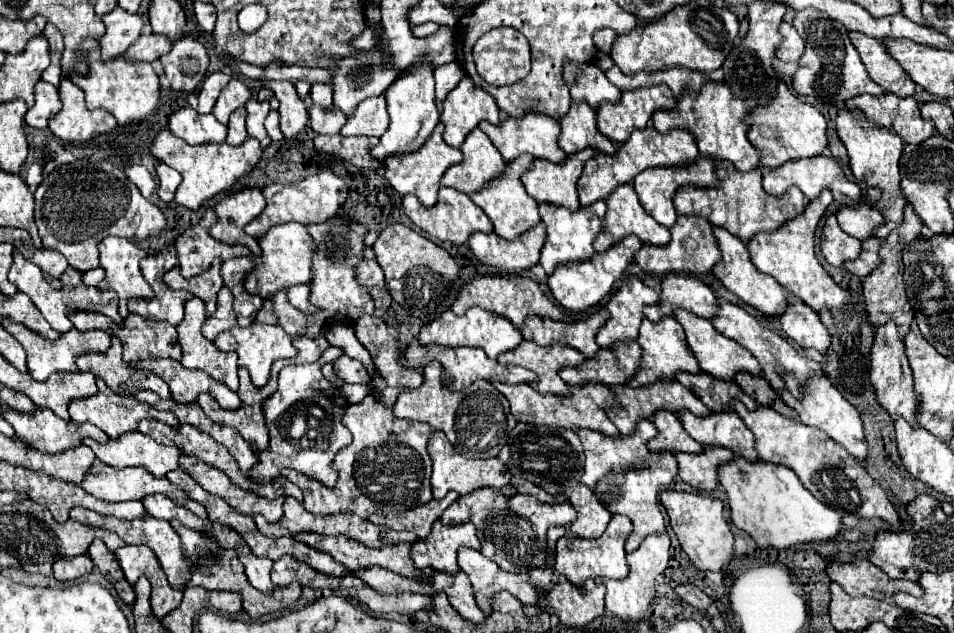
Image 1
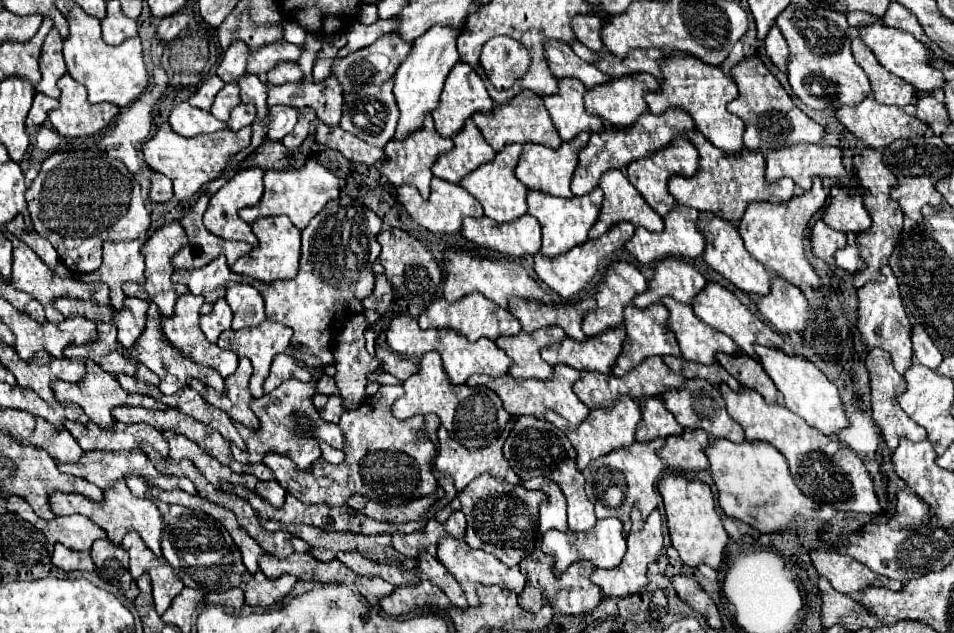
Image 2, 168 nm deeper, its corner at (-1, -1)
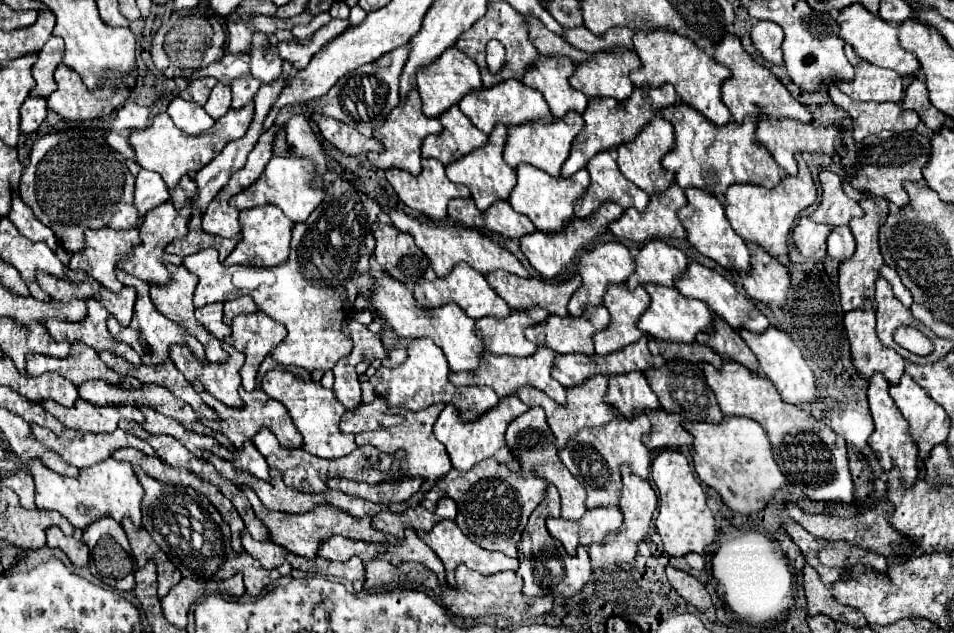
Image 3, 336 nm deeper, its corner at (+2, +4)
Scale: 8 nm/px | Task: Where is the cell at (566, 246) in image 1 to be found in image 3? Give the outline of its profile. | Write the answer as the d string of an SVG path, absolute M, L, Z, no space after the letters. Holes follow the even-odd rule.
M519 164L515 168L517 172L517 184L511 190L507 202L513 206L515 212L529 216L529 220L537 226L541 232L559 232L567 220L573 218L573 202L583 196L583 192L589 186L589 172L581 168L571 178L555 178L547 172L531 166L531 164Z

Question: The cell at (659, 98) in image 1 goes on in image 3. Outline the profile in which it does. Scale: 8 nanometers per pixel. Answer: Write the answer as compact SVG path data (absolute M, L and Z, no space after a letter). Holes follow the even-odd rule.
M613 48L609 52L605 50L599 54L593 54L589 60L575 66L575 72L569 78L569 84L575 90L583 92L587 98L611 96L615 100L625 100L633 92L633 82L629 80L629 72L639 68L639 66L641 66L641 62L639 62L639 56L635 50L627 50L627 48Z

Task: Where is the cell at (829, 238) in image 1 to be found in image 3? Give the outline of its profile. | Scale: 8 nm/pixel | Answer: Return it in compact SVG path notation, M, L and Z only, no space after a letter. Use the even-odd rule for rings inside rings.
M801 218L793 230L793 244L807 258L825 258L825 240L829 232L831 228L827 224L817 224L809 218Z

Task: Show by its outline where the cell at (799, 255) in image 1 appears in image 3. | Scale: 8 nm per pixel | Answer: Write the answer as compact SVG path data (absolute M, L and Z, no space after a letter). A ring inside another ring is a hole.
M795 154L795 160L799 166L797 174L783 176L781 182L771 190L755 186L755 184L733 184L725 192L725 214L727 214L733 230L743 240L749 240L749 242L765 248L775 258L787 256L787 252L789 252L787 236L789 236L789 230L791 230L795 218L799 216L801 210L805 210L807 206L811 206L817 200L817 188L813 184L813 178L811 178L811 172L809 172L805 160L799 154Z

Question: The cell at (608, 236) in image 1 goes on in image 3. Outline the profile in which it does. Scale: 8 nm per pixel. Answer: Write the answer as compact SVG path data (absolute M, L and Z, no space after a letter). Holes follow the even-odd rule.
M609 150L595 154L587 162L587 170L591 174L591 186L587 192L575 200L575 216L587 218L599 204L615 202L621 208L635 206L637 210L645 210L649 204L649 194L629 182L617 168L617 162Z

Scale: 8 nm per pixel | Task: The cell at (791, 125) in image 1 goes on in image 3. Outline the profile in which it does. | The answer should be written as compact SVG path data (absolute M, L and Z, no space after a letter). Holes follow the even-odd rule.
M725 34L723 40L713 48L713 58L731 70L731 76L721 86L721 100L729 108L735 122L741 122L745 116L751 116L753 120L759 120L763 116L779 116L779 118L795 118L801 122L811 122L811 112L789 94L789 90L775 78L771 70L757 64L743 50L737 36Z

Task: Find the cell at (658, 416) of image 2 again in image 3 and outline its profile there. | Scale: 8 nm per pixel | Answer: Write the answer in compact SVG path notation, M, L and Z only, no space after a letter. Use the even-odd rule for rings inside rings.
M627 372L607 378L607 392L603 396L607 404L615 406L623 416L631 418L631 412L645 408L659 408L657 396L651 392L645 376L641 372Z

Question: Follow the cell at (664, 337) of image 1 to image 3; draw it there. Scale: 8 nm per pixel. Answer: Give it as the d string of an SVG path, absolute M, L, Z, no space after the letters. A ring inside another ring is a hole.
M625 284L609 286L603 296L603 304L611 314L611 324L605 330L595 332L595 354L605 356L637 342L643 336L637 328L637 318L645 312L649 302L649 294L643 286L637 286L635 290L629 290Z

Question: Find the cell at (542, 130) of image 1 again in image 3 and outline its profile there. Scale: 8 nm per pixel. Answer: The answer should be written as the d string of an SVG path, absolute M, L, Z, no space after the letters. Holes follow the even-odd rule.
M507 80L491 88L483 88L483 90L479 88L477 92L469 92L459 100L459 108L473 122L473 126L477 126L485 134L489 134L497 122L503 122L505 126L515 126L537 118L551 118L551 112L543 94L535 88L525 86L521 80Z

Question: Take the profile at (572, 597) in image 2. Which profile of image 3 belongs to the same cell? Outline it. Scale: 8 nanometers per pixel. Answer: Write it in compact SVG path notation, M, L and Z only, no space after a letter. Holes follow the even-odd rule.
M549 486L545 500L529 516L529 524L525 528L525 534L521 536L521 540L517 544L517 548L519 548L519 570L517 570L517 574L525 580L523 594L527 594L527 596L545 596L545 592L549 594L549 590L551 590L553 594L571 598L573 594L577 594L585 586L585 582L591 576L591 562L589 562L587 550L577 550L575 556L569 556L567 550L563 548L563 544L547 534L545 518L547 516L559 516L561 514L559 510L561 510L559 492L555 486Z

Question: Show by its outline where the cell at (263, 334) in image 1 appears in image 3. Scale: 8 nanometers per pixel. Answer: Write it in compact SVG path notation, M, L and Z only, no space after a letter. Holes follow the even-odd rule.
M265 312L255 314L241 314L231 324L231 336L225 340L231 342L233 348L245 354L245 364L241 366L241 384L247 392L255 390L255 378L261 362L265 356L285 340L287 328L273 318L269 318Z

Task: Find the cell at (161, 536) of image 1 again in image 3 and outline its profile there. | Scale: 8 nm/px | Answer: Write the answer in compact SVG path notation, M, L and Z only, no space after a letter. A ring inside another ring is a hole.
M107 458L99 464L79 470L77 478L61 476L49 470L43 462L31 460L27 464L27 472L35 482L35 504L39 510L55 510L65 516L75 528L87 528L87 524L99 520L101 516L111 516L121 522L123 516L129 516L135 528L141 528L141 498L143 488L135 480L133 468L129 462L119 462L115 458Z

